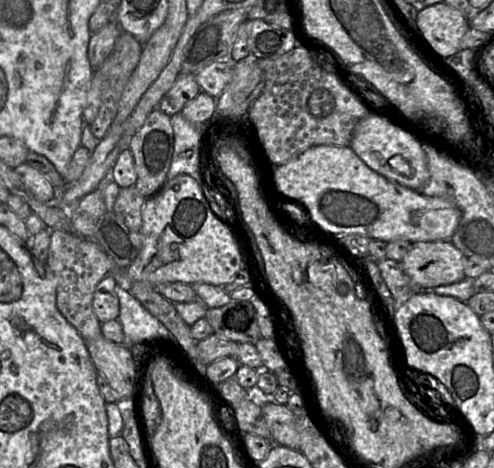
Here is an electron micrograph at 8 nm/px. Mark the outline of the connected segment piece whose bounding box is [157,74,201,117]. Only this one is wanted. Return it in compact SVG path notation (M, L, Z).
M180 74L164 95L157 109L171 117L182 111L184 105L201 92L195 74Z

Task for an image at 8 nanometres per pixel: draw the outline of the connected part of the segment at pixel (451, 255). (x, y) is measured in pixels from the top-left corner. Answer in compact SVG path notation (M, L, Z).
M422 241L412 243L411 249L401 260L405 273L423 290L433 290L440 285L448 285L463 280L463 253L450 241Z

